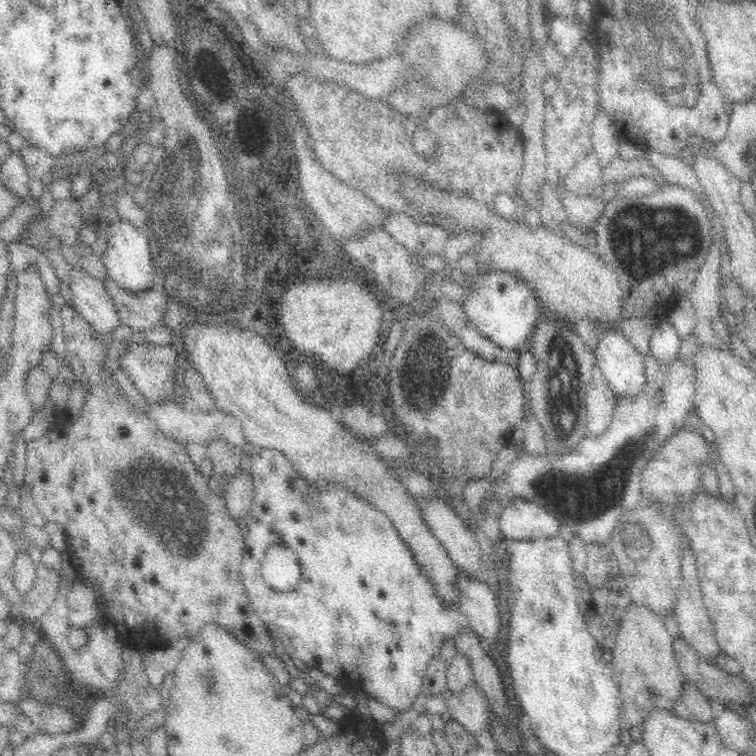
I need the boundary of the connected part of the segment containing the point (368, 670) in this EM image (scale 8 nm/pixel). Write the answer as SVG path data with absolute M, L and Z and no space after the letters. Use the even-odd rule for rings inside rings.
M249 446L246 448L250 461L245 467L245 471L252 478L252 503L248 513L243 517L246 521L247 529L244 531L244 548L241 558L241 576L242 583L249 598L250 604L255 612L262 618L262 621L271 631L272 638L275 642L280 642L281 650L290 660L296 658L310 668L320 669L324 674L333 676L334 678L350 678L350 680L359 680L359 690L363 690L369 696L378 700L383 705L394 708L398 713L404 712L410 708L416 698L420 695L420 688L423 683L423 676L426 672L428 663L440 657L440 649L443 644L454 638L458 633L464 631L472 631L476 633L476 637L481 642L484 650L487 652L498 651L499 643L503 631L500 624L500 612L498 611L497 595L492 592L484 578L477 578L468 573L464 573L462 568L457 568L457 588L458 598L456 602L445 602L436 595L436 587L434 583L424 575L421 566L416 562L413 552L409 550L409 546L402 540L398 534L396 527L391 523L381 511L378 511L372 504L369 504L364 498L361 498L355 492L344 488L342 485L326 485L317 486L310 485L308 481L304 481L296 470L290 465L290 461L286 459L280 451L268 450L266 448L258 448ZM274 545L284 545L290 548L298 559L300 565L302 582L299 582L296 589L289 592L276 592L271 590L263 580L261 574L262 562L264 562L264 554L266 550Z

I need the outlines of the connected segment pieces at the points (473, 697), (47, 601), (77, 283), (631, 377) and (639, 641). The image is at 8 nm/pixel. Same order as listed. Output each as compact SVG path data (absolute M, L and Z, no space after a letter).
M474 682L460 692L445 689L441 695L450 718L464 726L468 733L478 736L491 728L488 719L489 703Z
M42 563L35 566L35 580L29 592L22 597L21 622L38 625L42 615L53 605L56 596L61 593L57 570L48 570Z
M75 264L74 266L70 265L70 282L68 282L68 287L70 287L70 294L72 295L70 300L72 302L71 306L91 325L94 332L97 331L104 334L112 332L116 325L120 323L114 303L112 303L112 297L105 290L103 280L94 278L90 272L86 272L79 264Z
M610 329L598 336L595 361L618 398L636 396L644 386L644 359L623 332Z
M634 601L626 606L608 658L620 689L621 731L628 731L640 725L642 718L645 718L652 708L671 711L672 704L680 698L684 678L674 658L672 638L666 630L662 616Z

